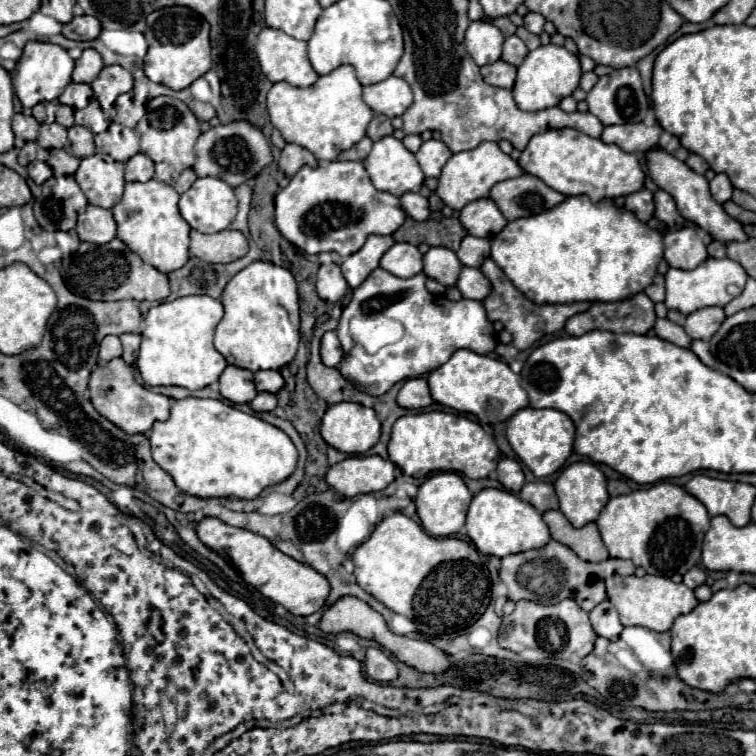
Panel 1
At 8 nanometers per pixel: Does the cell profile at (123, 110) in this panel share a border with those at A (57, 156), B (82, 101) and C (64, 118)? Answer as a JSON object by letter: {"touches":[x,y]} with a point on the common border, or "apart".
{"A":"apart","B":"apart","C":"apart"}

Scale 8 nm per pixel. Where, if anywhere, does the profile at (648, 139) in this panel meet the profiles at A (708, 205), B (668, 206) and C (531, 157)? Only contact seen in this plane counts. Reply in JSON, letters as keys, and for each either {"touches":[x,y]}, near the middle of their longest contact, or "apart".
{"A":{"touches":[650,149]},"B":"apart","C":{"touches":[618,146]}}

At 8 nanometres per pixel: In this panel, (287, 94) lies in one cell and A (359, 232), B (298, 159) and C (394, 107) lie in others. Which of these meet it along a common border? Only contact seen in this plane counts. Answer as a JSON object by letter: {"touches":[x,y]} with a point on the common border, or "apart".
{"A":{"touches":[329,160]},"B":{"touches":[307,149]},"C":{"touches":[365,101]}}

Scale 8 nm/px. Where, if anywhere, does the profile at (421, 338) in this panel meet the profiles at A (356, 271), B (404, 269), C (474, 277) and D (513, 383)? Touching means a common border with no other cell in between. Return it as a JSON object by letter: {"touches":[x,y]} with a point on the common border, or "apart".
{"A":{"touches":[365,279]},"B":{"touches":[397,275]},"C":{"touches":[470,299]},"D":{"touches":[453,353]}}

